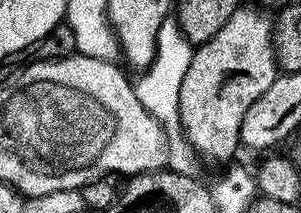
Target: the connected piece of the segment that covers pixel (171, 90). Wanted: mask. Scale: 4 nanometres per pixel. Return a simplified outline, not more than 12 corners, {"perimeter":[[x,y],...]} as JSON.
{"perimeter":[[171,18],[134,85],[162,124],[169,168],[198,177],[198,150],[180,118],[181,83],[194,49]]}

